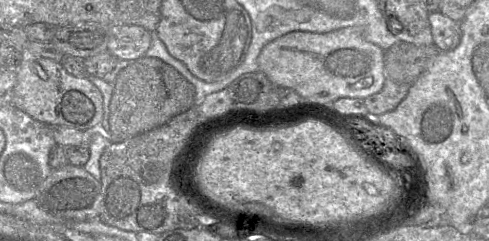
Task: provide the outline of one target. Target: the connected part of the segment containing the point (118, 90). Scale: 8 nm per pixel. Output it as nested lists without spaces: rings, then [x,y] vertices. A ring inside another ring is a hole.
[[[141,57],[123,68],[113,82],[109,103],[108,134],[111,143],[120,143],[167,123],[174,116],[193,107],[194,87],[173,67],[156,57]]]

